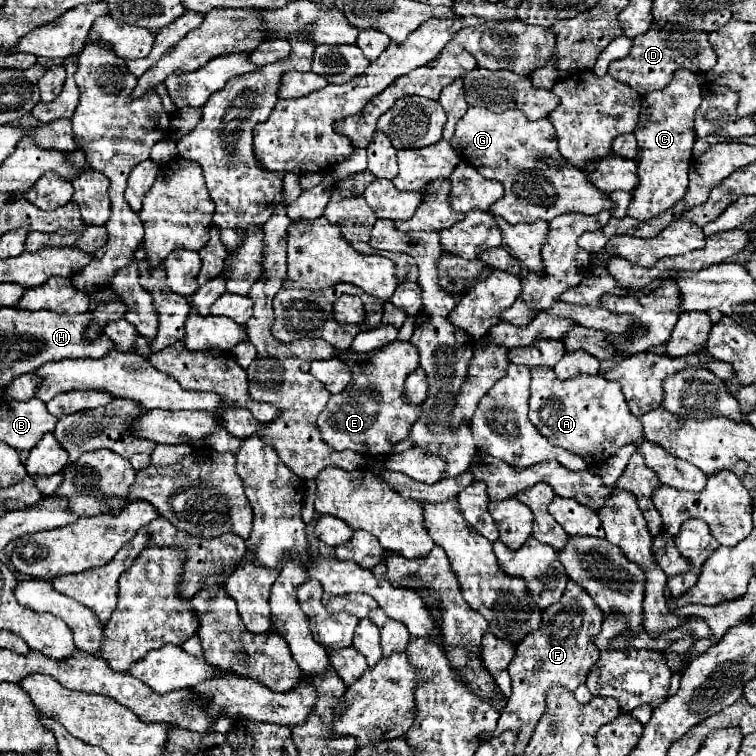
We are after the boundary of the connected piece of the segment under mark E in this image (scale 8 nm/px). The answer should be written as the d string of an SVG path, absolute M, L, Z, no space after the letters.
M393 340L371 352L345 350L341 360L351 368L351 382L341 392L329 398L327 408L319 414L323 440L333 450L355 450L369 458L389 454L395 442L407 438L411 422L419 416L411 404L403 400L405 378L419 368L419 354L411 342Z

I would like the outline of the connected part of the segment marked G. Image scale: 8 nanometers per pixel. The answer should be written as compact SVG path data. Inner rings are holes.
M473 106L457 122L451 146L461 154L463 160L471 160L483 178L503 184L503 198L497 200L489 210L493 216L501 216L509 224L535 222L535 218L551 222L563 212L597 214L613 208L609 196L591 186L583 172L559 154L555 128L547 118L531 122L519 110L495 114ZM545 160L553 160L557 166L549 166Z

